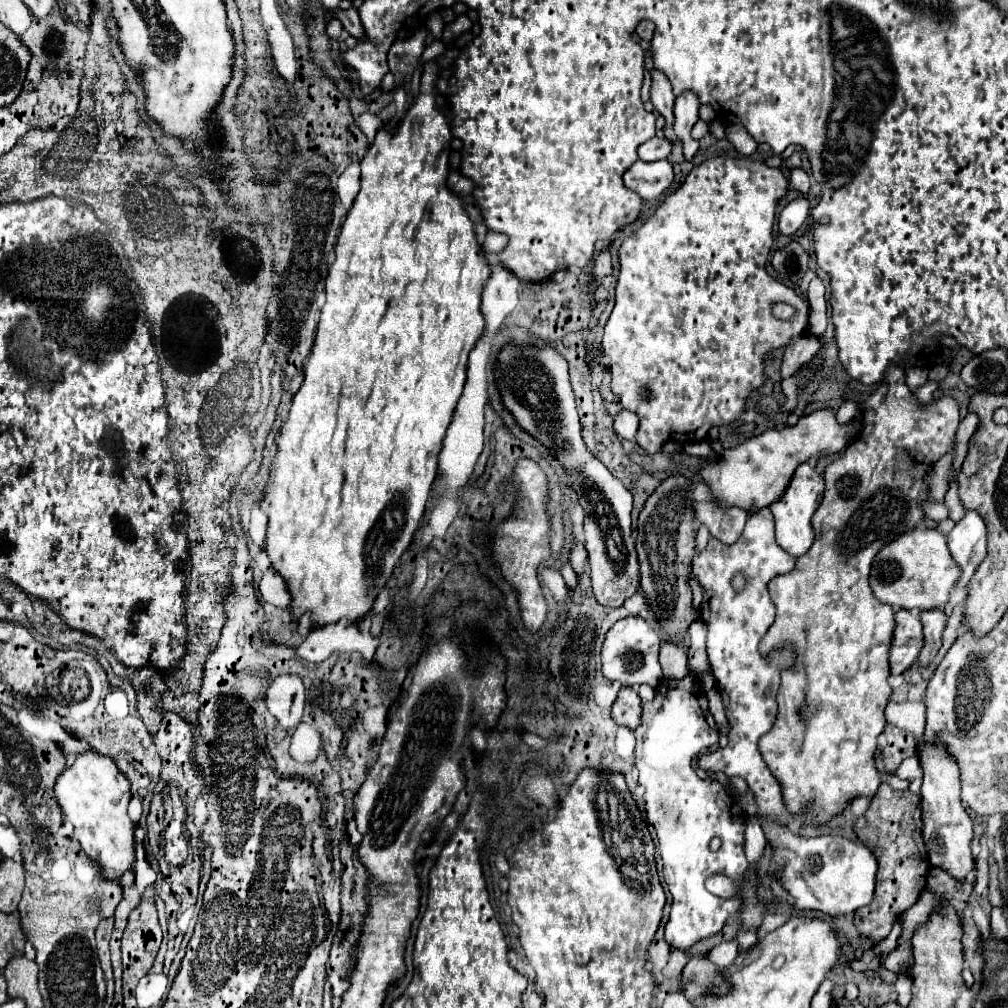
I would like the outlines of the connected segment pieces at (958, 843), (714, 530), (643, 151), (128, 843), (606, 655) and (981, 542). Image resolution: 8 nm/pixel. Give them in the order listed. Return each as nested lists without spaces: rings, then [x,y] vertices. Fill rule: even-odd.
[[[923,744],[921,764],[925,770],[921,788],[921,808],[923,808],[923,842],[929,852],[929,862],[935,868],[945,870],[957,882],[965,882],[965,876],[973,870],[973,858],[969,842],[973,838],[973,822],[965,812],[959,798],[959,768],[953,756],[943,748],[943,744],[933,744],[931,748]]]
[[[695,502],[695,520],[705,524],[711,536],[719,538],[725,546],[733,544],[745,526],[747,512],[741,508],[721,508],[715,502]]]
[[[651,138],[645,144],[639,146],[639,158],[643,162],[655,162],[655,160],[663,160],[671,154],[673,150],[673,142],[667,138]]]
[[[87,752],[77,756],[75,766],[69,766],[55,784],[55,796],[63,808],[65,822],[73,824],[73,836],[79,840],[83,852],[101,866],[107,880],[119,880],[125,872],[133,872],[135,864],[135,824],[127,814],[131,800],[129,780],[117,770],[107,756]]]
[[[629,616],[619,622],[615,622],[603,642],[601,650],[601,662],[603,662],[603,676],[611,682],[621,682],[623,686],[635,686],[635,684],[649,684],[657,686],[663,680],[663,672],[659,666],[659,646],[661,638],[659,634],[643,620],[641,616]]]
[[[967,512],[951,530],[951,538],[947,536],[947,544],[953,560],[961,568],[955,588],[963,590],[987,554],[987,528],[981,516],[977,512]]]

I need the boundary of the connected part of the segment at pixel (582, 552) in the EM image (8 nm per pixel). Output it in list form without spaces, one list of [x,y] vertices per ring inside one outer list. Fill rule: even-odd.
[[[577,540],[573,542],[569,560],[571,560],[571,564],[573,564],[573,568],[575,568],[577,574],[583,574],[585,572],[585,566],[587,566],[587,550],[585,550],[585,546],[581,542],[577,542]]]

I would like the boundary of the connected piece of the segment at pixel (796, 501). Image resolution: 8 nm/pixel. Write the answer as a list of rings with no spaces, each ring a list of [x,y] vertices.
[[[801,464],[795,470],[793,480],[791,480],[789,488],[785,490],[783,498],[777,504],[771,504],[771,512],[773,512],[773,520],[775,520],[775,538],[777,538],[779,546],[795,558],[803,556],[813,544],[815,532],[811,528],[811,518],[813,518],[817,506],[821,504],[823,486],[825,486],[823,478],[809,464]]]

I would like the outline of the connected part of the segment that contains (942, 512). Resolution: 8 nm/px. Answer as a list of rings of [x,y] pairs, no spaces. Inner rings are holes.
[[[927,502],[927,508],[923,512],[927,512],[927,518],[931,518],[931,520],[943,520],[943,518],[947,518],[947,508],[941,506],[941,504]]]

